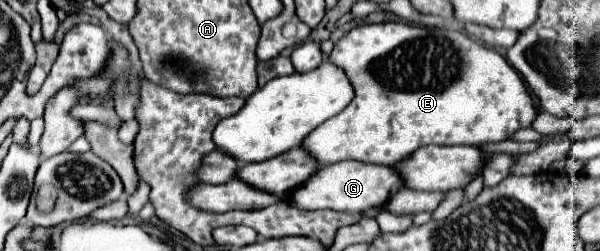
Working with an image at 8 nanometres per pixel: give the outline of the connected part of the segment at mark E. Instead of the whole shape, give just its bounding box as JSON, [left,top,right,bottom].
[300,22,536,166]

